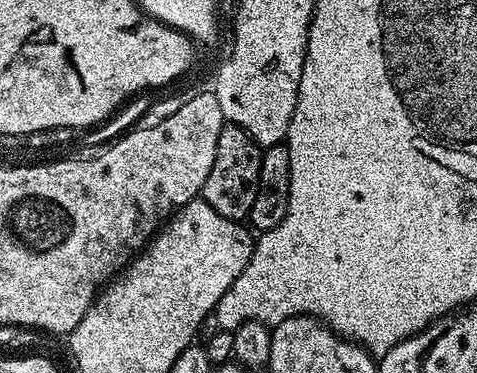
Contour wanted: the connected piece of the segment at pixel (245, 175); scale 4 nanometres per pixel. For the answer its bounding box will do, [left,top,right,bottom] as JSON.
[202,124,262,222]

